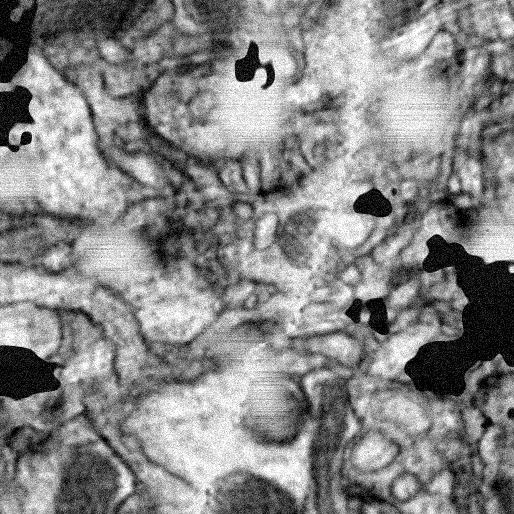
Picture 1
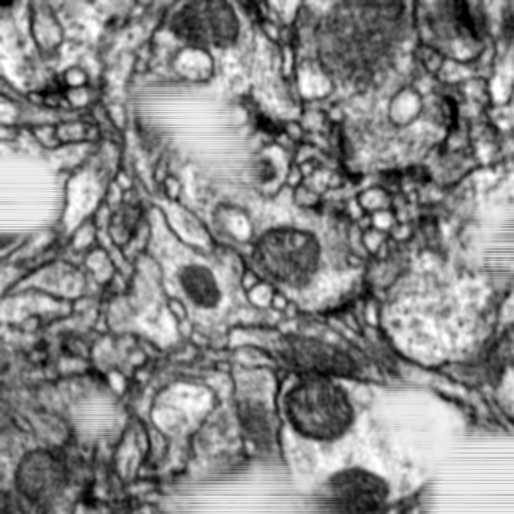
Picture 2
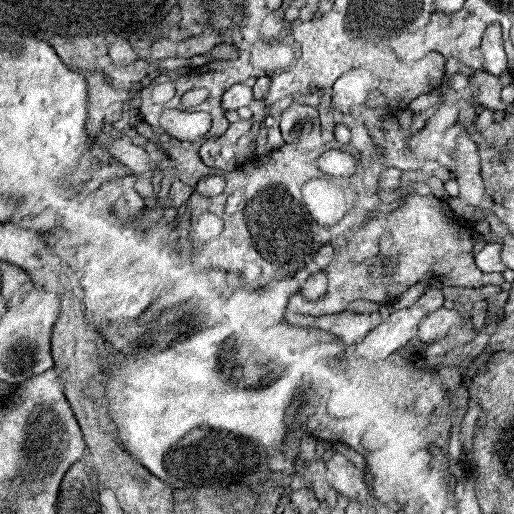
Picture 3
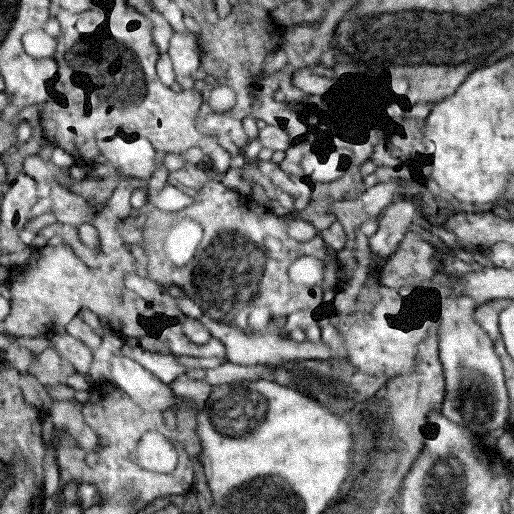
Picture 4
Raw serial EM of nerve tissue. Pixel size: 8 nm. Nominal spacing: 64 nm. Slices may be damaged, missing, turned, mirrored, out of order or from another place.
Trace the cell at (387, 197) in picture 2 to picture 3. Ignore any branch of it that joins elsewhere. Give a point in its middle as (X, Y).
(210, 152)

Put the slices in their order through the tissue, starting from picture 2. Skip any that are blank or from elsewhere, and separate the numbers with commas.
2, 1, 3, 4

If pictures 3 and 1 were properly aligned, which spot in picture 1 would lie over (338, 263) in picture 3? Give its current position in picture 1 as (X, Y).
(363, 278)

